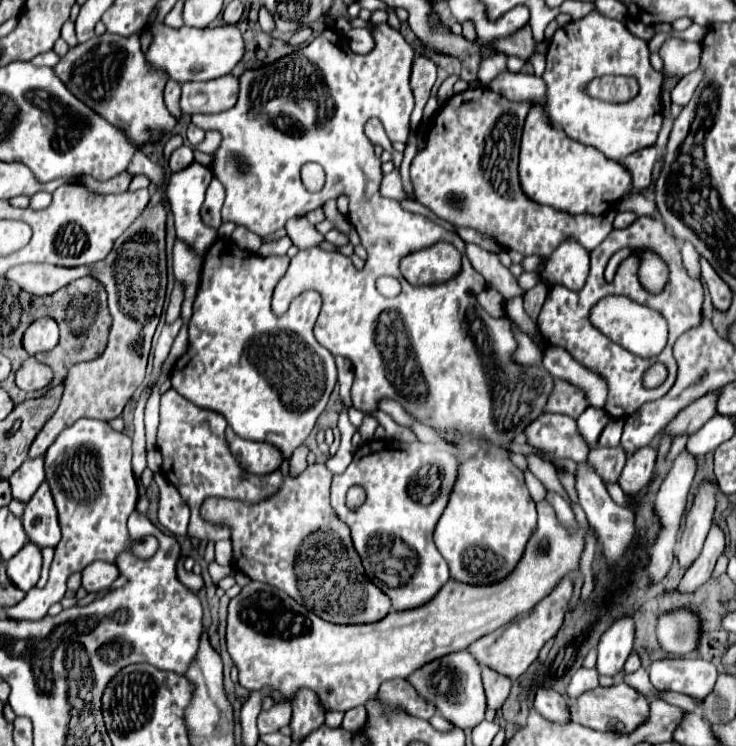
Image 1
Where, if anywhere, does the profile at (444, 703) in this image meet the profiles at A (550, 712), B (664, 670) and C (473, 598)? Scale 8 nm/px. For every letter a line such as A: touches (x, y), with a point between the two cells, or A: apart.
A: apart
B: apart
C: touches (435, 659)

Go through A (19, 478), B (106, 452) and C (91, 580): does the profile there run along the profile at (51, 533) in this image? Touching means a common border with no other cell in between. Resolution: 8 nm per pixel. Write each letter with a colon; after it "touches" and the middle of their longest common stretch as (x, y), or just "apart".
A: touches (34, 493)
B: touches (56, 511)
C: apart

